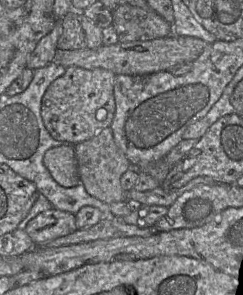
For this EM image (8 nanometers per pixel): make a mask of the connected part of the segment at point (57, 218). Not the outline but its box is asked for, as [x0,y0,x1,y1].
[25,208,77,246]

